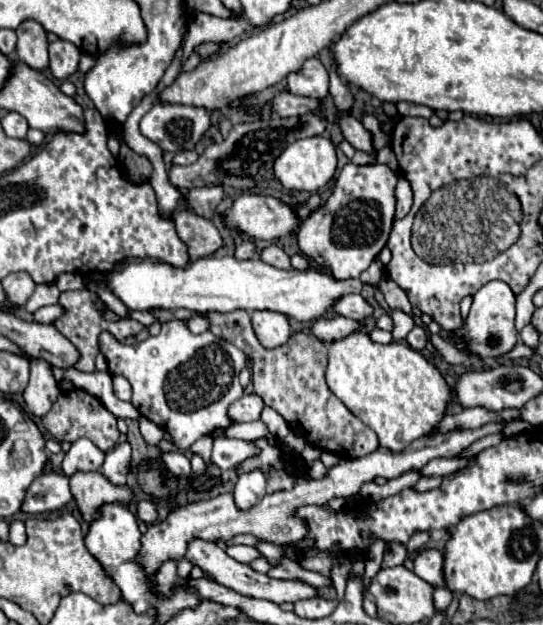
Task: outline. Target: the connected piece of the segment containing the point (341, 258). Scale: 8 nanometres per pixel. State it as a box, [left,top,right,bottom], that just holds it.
[297,163,399,279]

